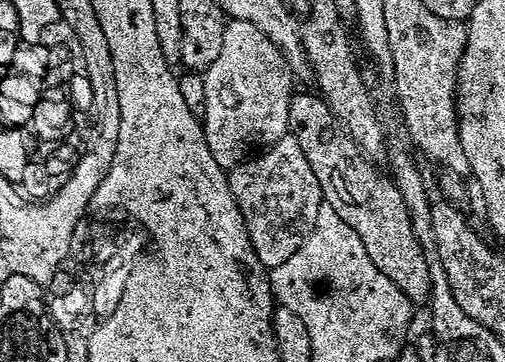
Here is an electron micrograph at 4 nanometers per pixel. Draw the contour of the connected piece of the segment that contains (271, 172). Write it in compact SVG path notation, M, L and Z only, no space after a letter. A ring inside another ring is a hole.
M293 135L276 139L276 143L243 159L229 170L230 190L238 204L248 239L267 270L275 269L296 251L314 230L316 215L324 204L316 171Z

